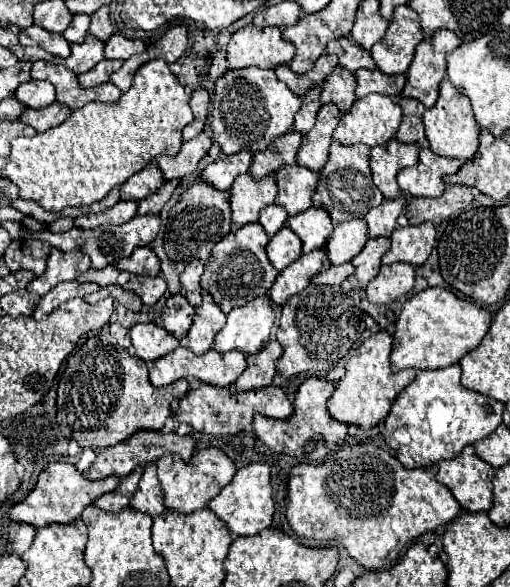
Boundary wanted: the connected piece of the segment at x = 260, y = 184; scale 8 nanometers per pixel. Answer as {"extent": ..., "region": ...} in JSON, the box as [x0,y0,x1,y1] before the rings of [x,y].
{"extent":[232,173,276,231],"region":[[[250,173],[236,177],[232,185],[232,231],[240,229],[250,221],[258,221],[260,209],[264,205],[274,203],[276,197],[276,181],[274,175],[266,175],[262,179],[254,179]]]}

